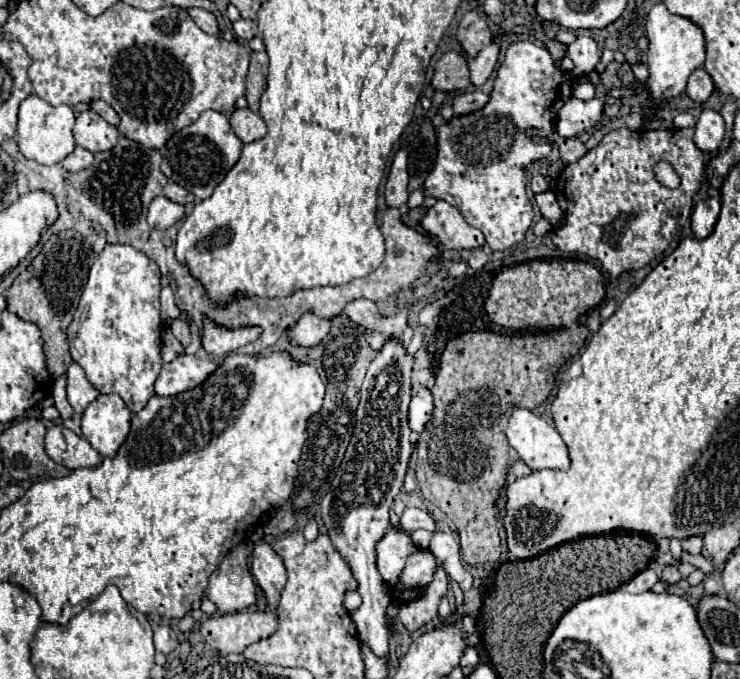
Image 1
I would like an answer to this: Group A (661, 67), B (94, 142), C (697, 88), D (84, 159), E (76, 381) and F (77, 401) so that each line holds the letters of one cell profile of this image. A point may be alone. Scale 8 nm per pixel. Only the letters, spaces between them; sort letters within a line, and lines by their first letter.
A
B
C
D
E F

